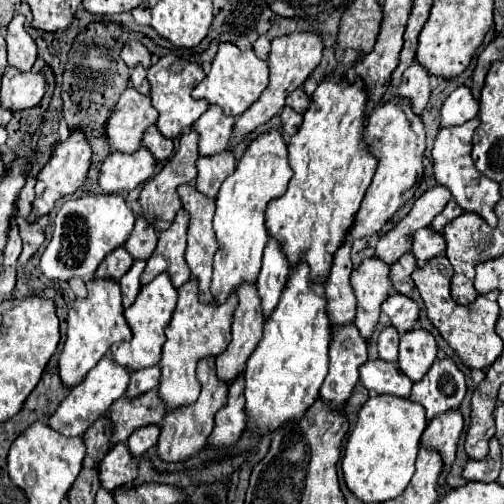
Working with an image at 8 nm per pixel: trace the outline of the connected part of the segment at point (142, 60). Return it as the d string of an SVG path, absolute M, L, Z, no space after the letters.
M128 41L122 47L120 57L128 67L136 67L136 65L142 65L146 69L150 67L150 51L140 41Z

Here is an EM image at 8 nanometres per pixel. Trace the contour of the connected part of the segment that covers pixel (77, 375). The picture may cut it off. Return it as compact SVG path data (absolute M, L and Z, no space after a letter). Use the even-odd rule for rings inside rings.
M118 247L116 251L112 251L112 255L108 255L108 259L104 259L104 263L98 267L94 281L86 283L88 297L76 299L76 303L68 311L66 343L60 351L60 361L58 361L60 379L64 381L66 387L76 387L78 383L82 383L86 373L108 353L108 349L114 343L130 339L132 333L130 333L128 323L124 319L120 285L114 281L120 281L120 277L132 267L132 263L134 263L134 259L128 257L128 251L124 247Z

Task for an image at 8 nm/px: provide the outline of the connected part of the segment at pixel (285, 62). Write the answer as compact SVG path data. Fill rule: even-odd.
M292 33L292 35L284 35L284 37L278 37L272 41L272 49L270 49L270 55L268 55L268 69L270 69L270 83L268 87L262 91L260 99L244 113L236 119L234 123L234 131L232 131L232 137L228 141L228 151L234 149L234 145L242 143L256 127L264 125L266 121L270 121L276 113L280 113L280 109L284 107L284 99L288 93L292 93L294 89L298 89L306 79L308 75L314 71L314 67L320 63L322 59L322 39L320 35L316 33Z

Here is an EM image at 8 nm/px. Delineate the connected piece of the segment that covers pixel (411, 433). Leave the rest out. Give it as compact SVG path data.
M372 395L362 405L358 421L344 449L342 475L346 487L362 503L384 503L392 497L402 495L414 475L414 463L424 429L426 415L420 403L390 395Z

